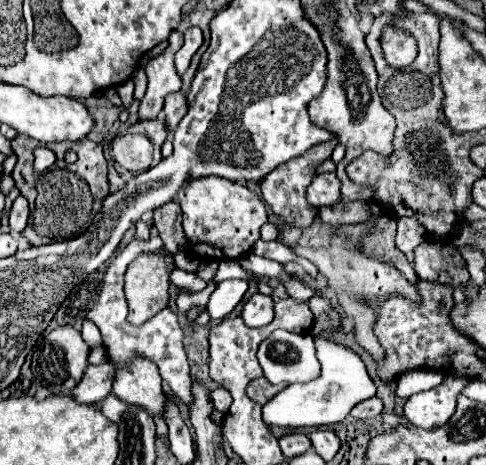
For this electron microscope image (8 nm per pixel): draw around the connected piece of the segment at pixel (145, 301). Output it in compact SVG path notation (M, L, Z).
M156 252L156 254L140 254L125 274L125 296L128 298L128 320L134 326L142 326L148 318L156 316L160 310L168 306L168 276L176 268L174 254Z

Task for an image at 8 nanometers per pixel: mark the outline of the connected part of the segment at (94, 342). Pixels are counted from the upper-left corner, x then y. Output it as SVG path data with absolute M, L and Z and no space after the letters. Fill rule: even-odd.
M84 320L84 326L82 326L82 338L86 340L86 344L90 348L102 346L102 336L98 332L98 326L94 326L90 320Z

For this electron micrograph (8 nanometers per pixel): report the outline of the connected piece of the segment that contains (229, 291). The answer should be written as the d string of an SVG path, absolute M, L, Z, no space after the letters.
M222 280L218 284L218 288L212 292L210 302L208 302L208 314L212 320L222 320L224 316L228 316L234 306L242 300L244 292L248 290L248 282L246 280Z

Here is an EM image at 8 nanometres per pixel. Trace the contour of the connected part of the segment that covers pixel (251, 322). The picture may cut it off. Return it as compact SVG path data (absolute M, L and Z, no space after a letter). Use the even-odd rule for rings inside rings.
M254 294L242 308L242 320L248 328L260 328L272 322L274 318L274 302L270 296Z

